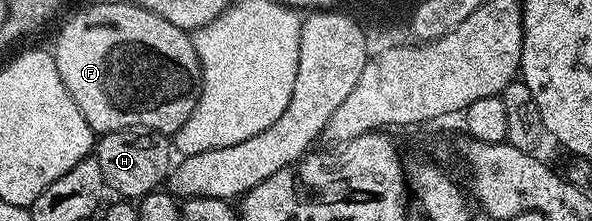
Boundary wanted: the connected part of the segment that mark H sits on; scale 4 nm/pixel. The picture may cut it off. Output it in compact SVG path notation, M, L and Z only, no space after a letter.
M119 131L102 135L95 146L104 185L118 197L137 200L158 189L170 173L173 146L166 135L150 131Z

